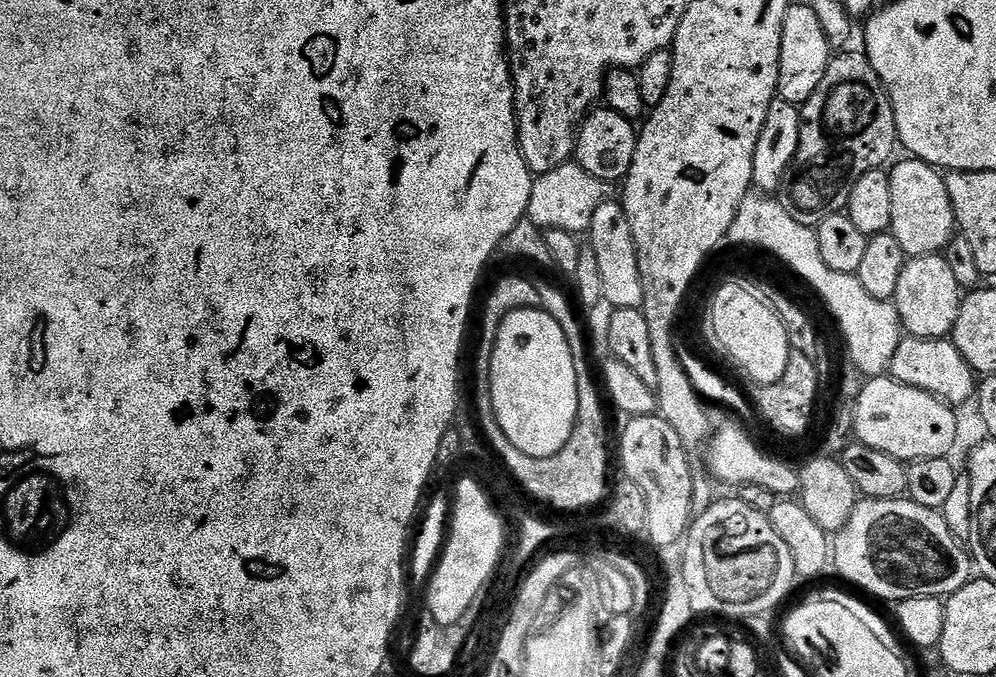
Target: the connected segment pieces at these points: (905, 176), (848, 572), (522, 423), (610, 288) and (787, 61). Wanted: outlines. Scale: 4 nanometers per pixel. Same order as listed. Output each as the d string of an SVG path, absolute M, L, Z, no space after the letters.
M897 159L888 172L891 195L891 234L894 238L898 238L898 243L909 258L943 253L948 243L952 241L952 237L958 232L954 206L950 202L944 176L924 160L903 159L900 161Z
M911 498L898 500L861 499L846 526L835 533L832 544L834 572L844 580L849 580L856 588L877 596L880 600L899 602L906 598L919 596L953 596L962 586L973 579L974 565L969 549L950 534L943 515L937 509L915 504Z
M543 308L514 310L514 314L502 322L494 342L486 391L502 434L506 434L522 454L530 458L550 458L570 442L578 414L578 378L574 374L574 358L570 354L570 342L566 342L566 334L562 334L562 326L558 326Z
M605 199L598 210L594 210L594 218L586 233L590 238L590 246L598 258L598 271L602 274L603 303L612 308L639 308L644 306L644 287L642 274L638 266L638 254L634 246L634 234L630 230L630 218L626 218L623 203Z
M793 3L786 14L786 22L782 26L782 50L780 51L780 73L776 87L779 99L797 106L803 106L818 90L822 78L826 78L826 70L831 62L834 51L828 44L825 30L818 22L818 17L811 3Z

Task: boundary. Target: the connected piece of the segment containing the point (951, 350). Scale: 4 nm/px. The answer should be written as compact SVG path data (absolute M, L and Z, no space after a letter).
M905 335L900 341L898 350L894 350L894 358L888 367L892 379L906 386L914 386L918 390L937 396L949 406L964 404L973 399L978 387L977 373L962 358L951 339L927 340L917 336Z

